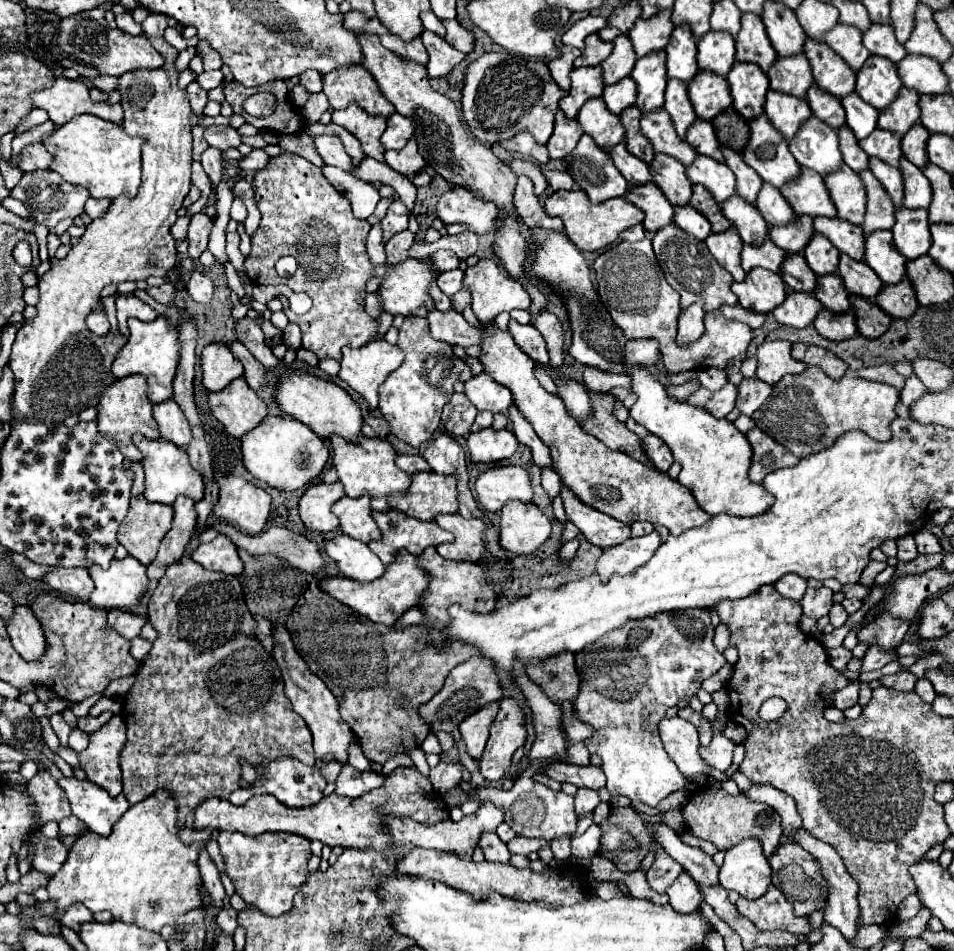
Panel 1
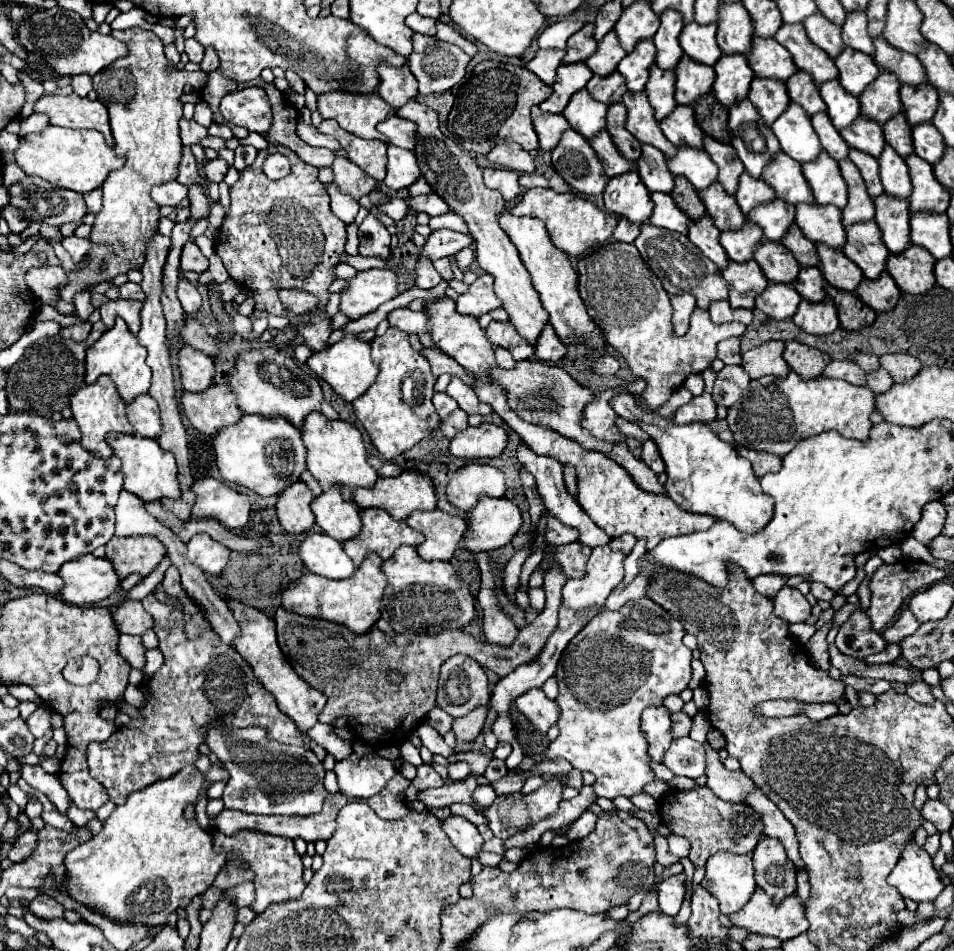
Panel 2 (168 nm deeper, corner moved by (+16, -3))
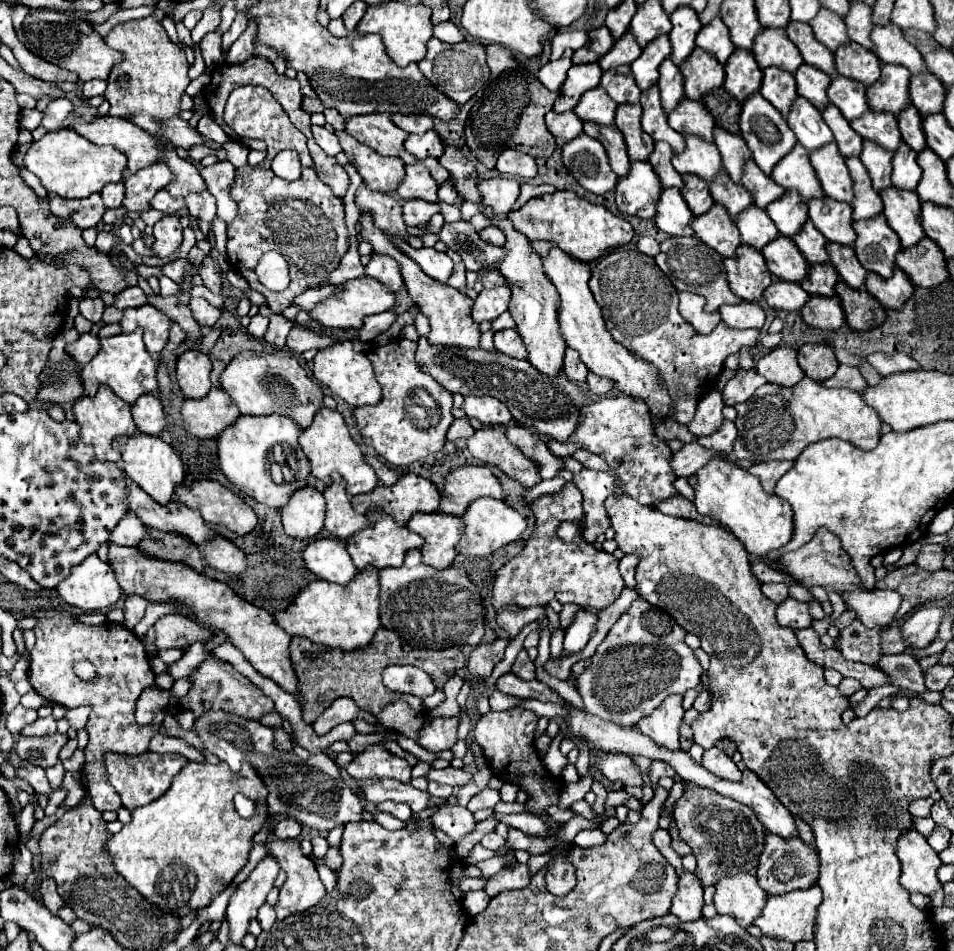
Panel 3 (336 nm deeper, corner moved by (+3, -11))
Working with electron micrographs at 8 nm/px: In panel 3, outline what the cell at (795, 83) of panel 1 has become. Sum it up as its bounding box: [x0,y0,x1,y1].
[751,28,803,72]

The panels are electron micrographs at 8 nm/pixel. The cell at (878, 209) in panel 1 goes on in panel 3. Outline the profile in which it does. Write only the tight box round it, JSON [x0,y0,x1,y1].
[847,156,883,220]

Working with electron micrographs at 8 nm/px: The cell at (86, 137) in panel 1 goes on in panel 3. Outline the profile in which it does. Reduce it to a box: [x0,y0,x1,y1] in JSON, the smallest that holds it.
[25,130,127,198]

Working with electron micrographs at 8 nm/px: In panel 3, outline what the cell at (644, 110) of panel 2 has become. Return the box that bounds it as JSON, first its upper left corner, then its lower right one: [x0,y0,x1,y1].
[641,88,685,152]

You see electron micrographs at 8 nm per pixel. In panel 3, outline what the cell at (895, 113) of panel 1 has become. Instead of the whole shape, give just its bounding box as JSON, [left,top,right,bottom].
[867,64,911,114]

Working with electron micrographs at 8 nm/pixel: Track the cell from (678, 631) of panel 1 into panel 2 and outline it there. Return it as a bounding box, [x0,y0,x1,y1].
[514,598,692,800]

